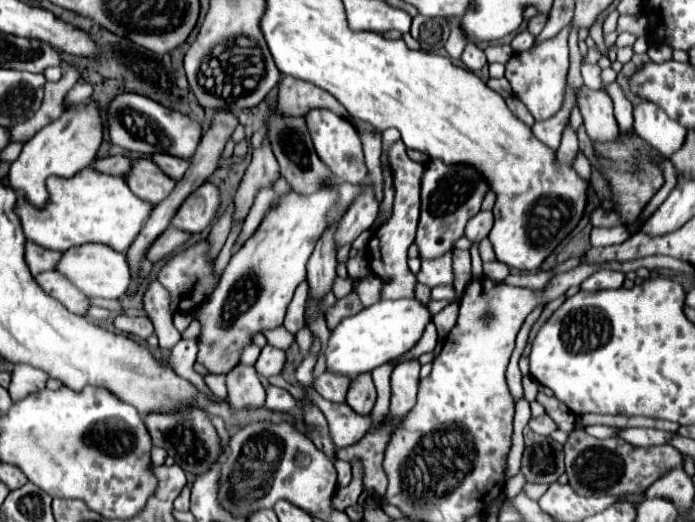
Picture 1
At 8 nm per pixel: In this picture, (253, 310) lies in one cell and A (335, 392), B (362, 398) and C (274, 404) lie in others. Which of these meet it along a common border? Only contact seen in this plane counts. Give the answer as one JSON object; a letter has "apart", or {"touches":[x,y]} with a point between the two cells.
{"A":"apart","B":"apart","C":"apart"}

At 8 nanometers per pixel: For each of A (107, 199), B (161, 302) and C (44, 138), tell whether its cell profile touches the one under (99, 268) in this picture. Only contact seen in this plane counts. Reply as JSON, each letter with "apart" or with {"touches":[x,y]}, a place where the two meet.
{"A":{"touches":[96,242]},"B":"apart","C":"apart"}

